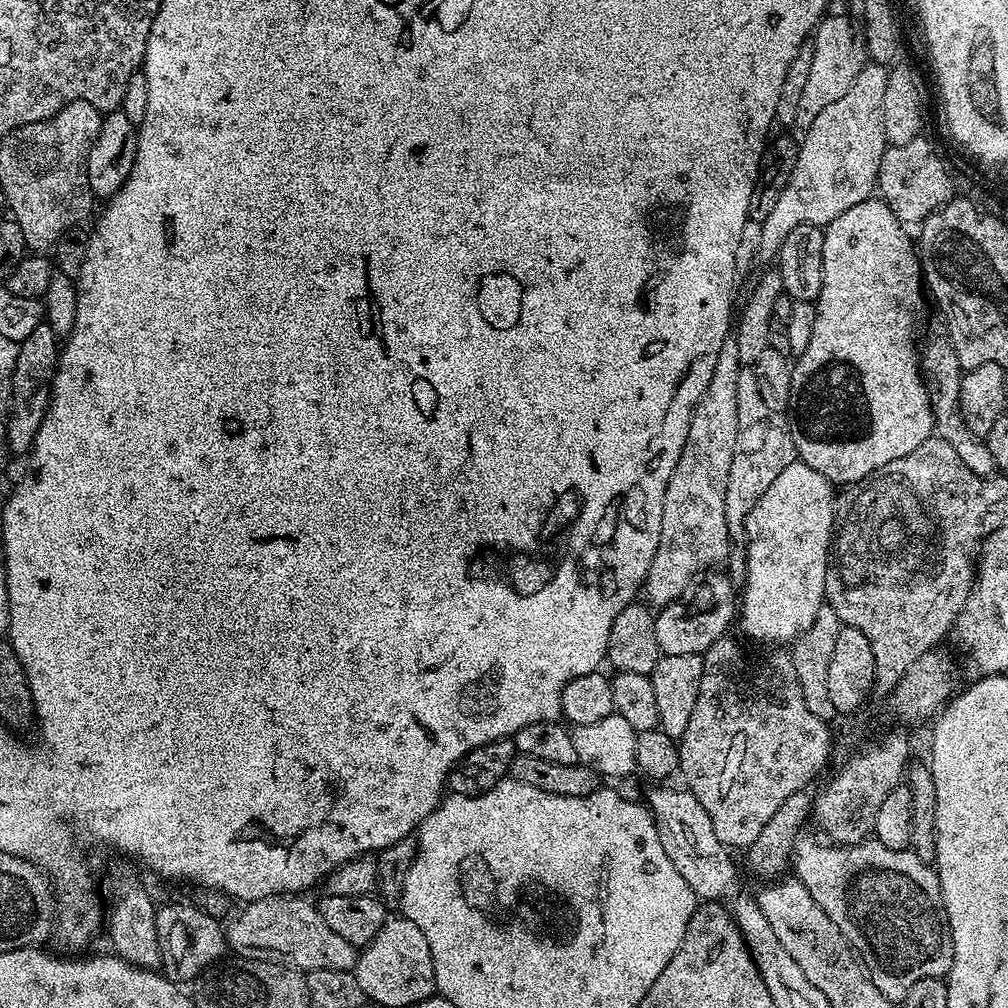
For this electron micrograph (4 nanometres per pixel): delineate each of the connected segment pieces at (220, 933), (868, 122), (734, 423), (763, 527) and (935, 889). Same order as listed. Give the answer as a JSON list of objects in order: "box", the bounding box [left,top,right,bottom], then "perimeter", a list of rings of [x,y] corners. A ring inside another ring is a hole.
[{"box":[156,902,226,982],"perimeter":[[[191,902],[168,904],[156,909],[156,934],[160,947],[160,962],[163,975],[173,982],[191,982],[198,973],[219,961],[226,952],[224,928],[221,921],[215,920]]]},{"box":[761,63,888,261],"perimeter":[[[866,63],[846,94],[822,110],[803,133],[794,174],[790,174],[790,182],[786,182],[786,190],[782,190],[778,202],[774,202],[774,210],[770,210],[762,222],[761,261],[777,259],[790,230],[798,230],[803,224],[838,218],[838,214],[869,199],[877,191],[876,179],[886,147],[882,102],[886,102],[888,74],[885,65]]]},{"box":[642,338,741,609],"perimeter":[[[730,338],[718,354],[710,386],[706,386],[702,398],[692,409],[686,446],[682,446],[682,454],[666,486],[666,502],[662,502],[662,534],[642,589],[653,609],[662,609],[677,600],[697,577],[715,569],[712,567],[728,556],[733,537],[726,522],[726,482],[730,478],[730,462],[734,458],[734,442],[738,438],[741,371],[738,346],[735,339]]]},{"box":[738,462,837,646],"perimeter":[[[794,462],[790,466],[786,466],[786,470],[782,470],[782,474],[778,474],[778,478],[774,478],[774,482],[770,482],[770,486],[766,486],[766,494],[762,494],[762,498],[758,498],[754,510],[750,510],[750,514],[745,516],[742,532],[743,535],[748,535],[748,572],[745,571],[743,573],[744,586],[742,595],[738,600],[738,628],[740,624],[741,630],[750,639],[761,640],[762,643],[768,644],[764,646],[788,646],[795,642],[816,621],[816,616],[825,603],[824,583],[826,582],[826,574],[828,573],[828,565],[830,563],[832,534],[836,527],[837,495],[837,489],[832,481],[827,480],[822,474],[818,474],[818,470],[812,470],[810,466]]]},{"box":[791,838,954,1002],"perimeter":[[[801,838],[796,841],[791,863],[795,879],[803,882],[810,898],[814,898],[826,918],[830,918],[851,943],[874,986],[878,986],[884,997],[903,1002],[914,982],[935,976],[947,977],[954,962],[954,946],[948,920],[944,917],[940,879],[936,877],[935,867],[922,862],[911,850],[890,850],[890,846],[882,846],[874,838],[851,846],[829,846],[820,840]]]}]

